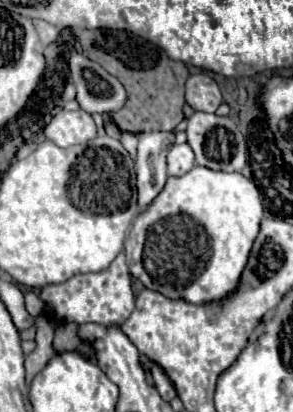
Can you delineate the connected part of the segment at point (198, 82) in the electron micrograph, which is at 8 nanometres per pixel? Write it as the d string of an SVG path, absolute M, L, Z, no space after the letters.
M197 73L187 79L185 99L195 111L205 111L205 113L215 113L223 101L217 83L213 81L213 77L205 73Z

